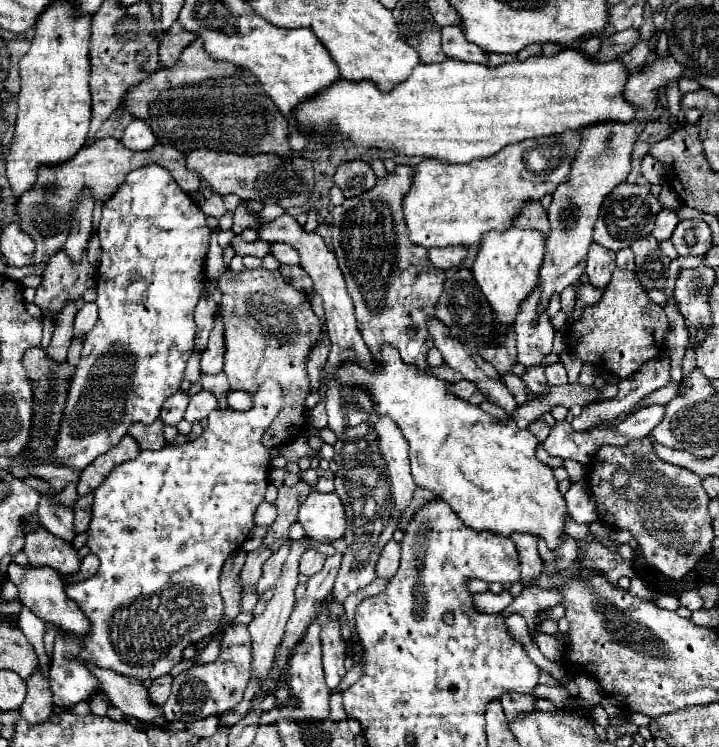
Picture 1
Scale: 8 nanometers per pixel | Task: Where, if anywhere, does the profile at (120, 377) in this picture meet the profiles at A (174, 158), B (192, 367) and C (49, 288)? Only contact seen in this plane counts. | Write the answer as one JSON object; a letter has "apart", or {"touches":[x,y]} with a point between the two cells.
{"A":{"touches":[139,168]},"B":{"touches":[186,364]},"C":{"touches":[96,277]}}

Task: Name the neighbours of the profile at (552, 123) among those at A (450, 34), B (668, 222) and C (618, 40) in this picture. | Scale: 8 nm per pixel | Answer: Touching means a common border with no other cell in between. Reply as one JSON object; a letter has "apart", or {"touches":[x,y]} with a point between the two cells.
{"A":{"touches":[466,61]},"B":"apart","C":{"touches":[605,60]}}

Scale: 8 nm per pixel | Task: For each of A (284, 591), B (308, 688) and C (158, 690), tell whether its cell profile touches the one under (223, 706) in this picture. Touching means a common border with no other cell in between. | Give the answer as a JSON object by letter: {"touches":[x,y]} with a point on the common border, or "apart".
{"A":{"touches":[251,650]},"B":"apart","C":{"touches":[170,693]}}

